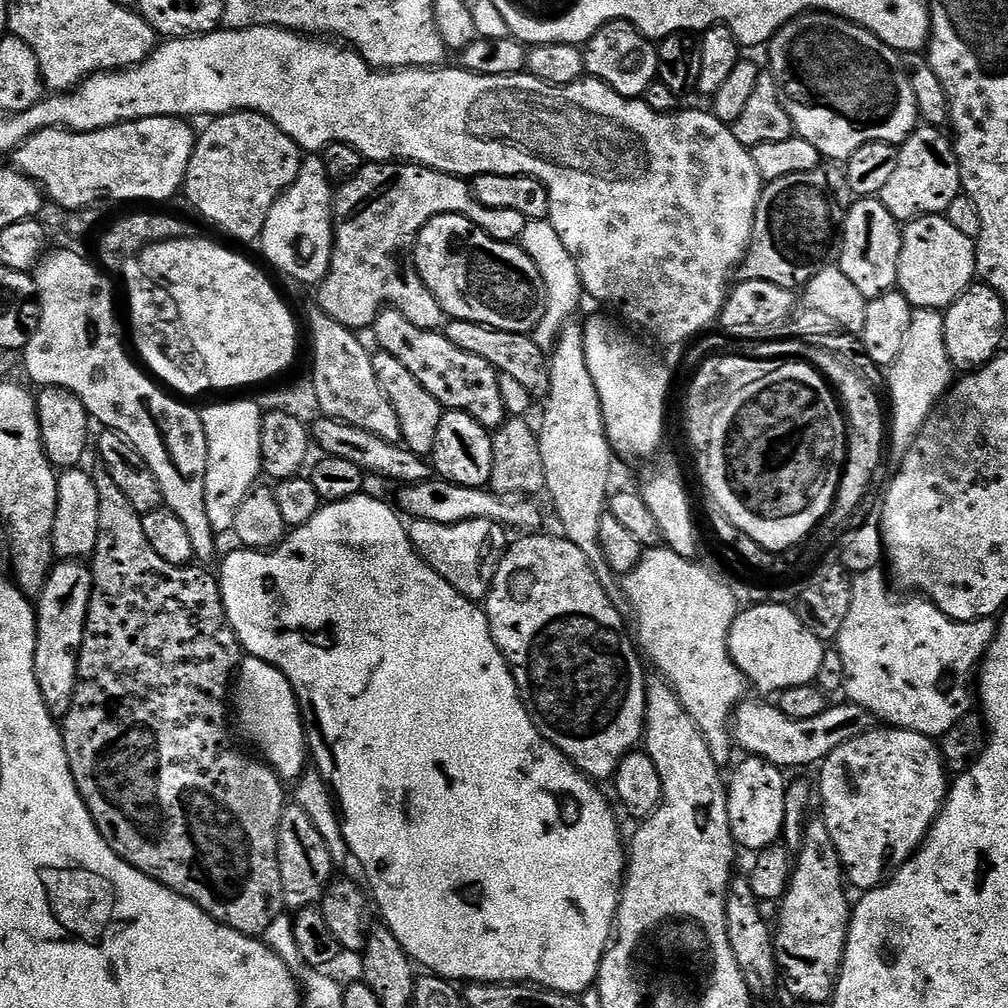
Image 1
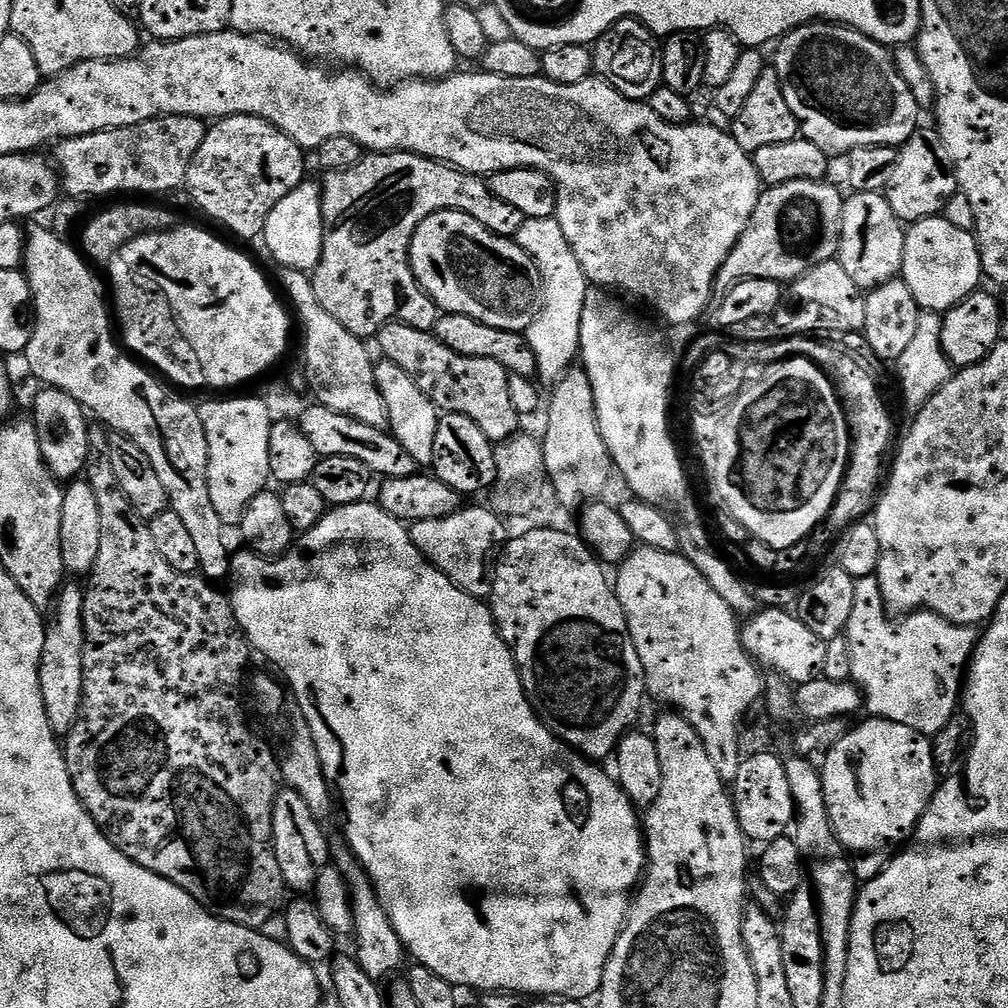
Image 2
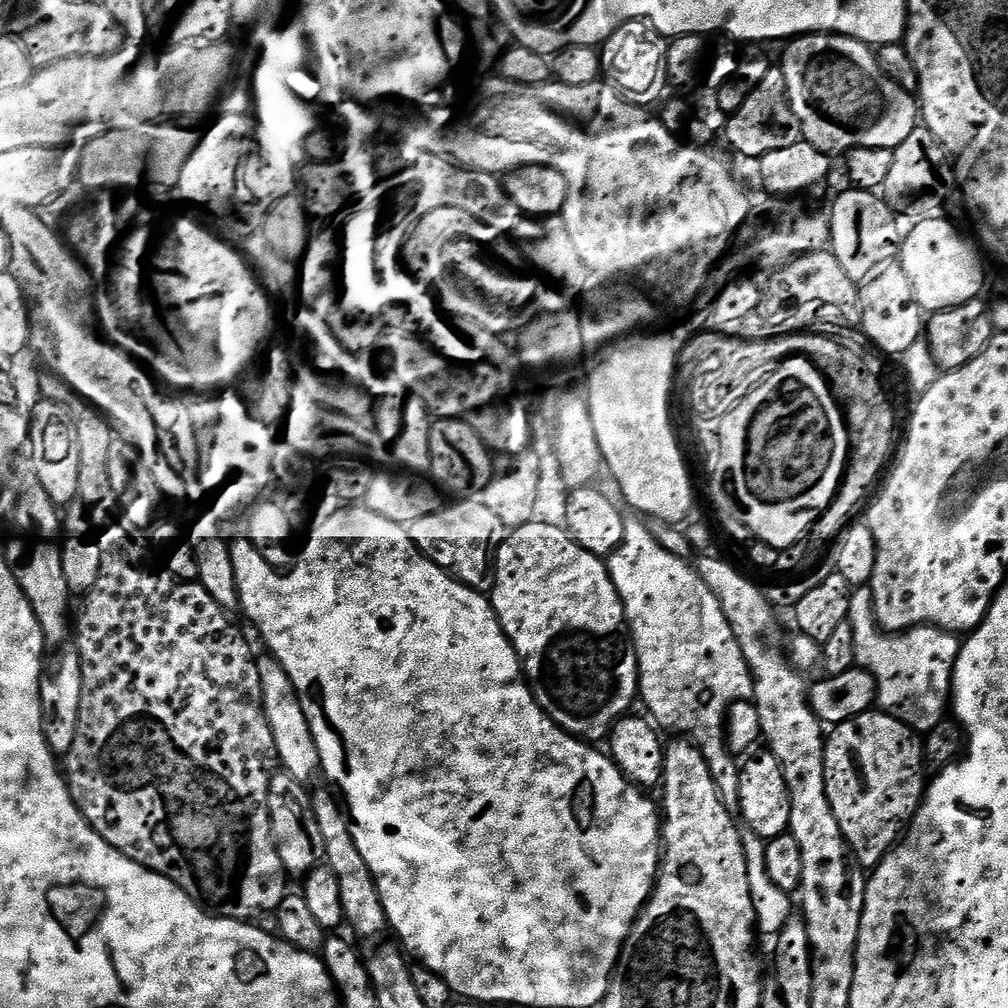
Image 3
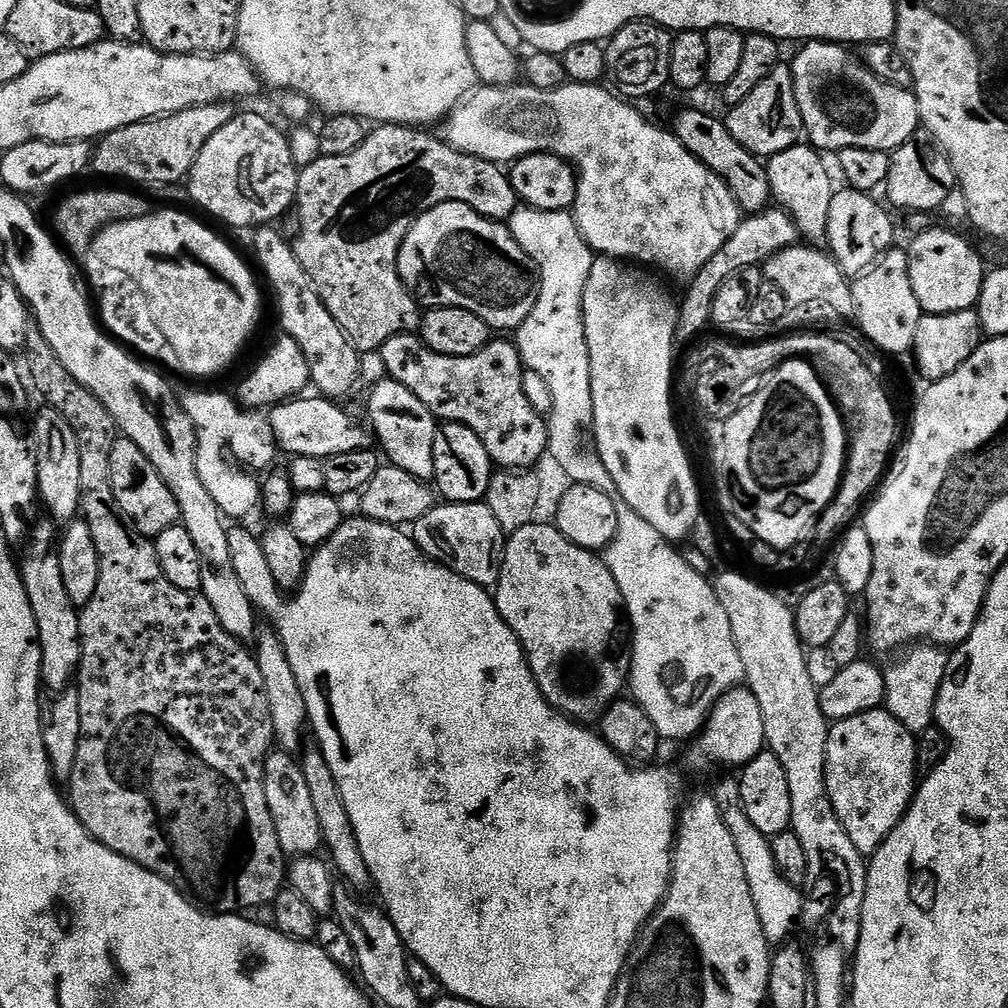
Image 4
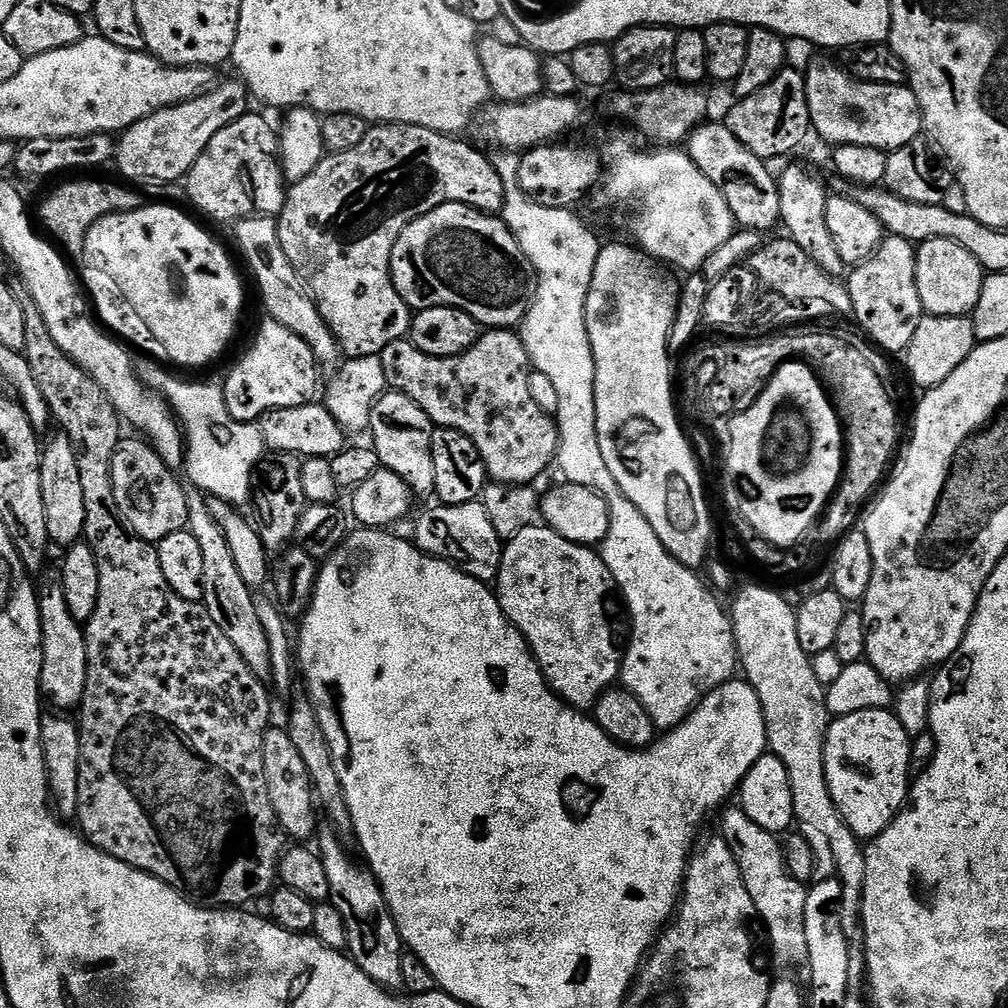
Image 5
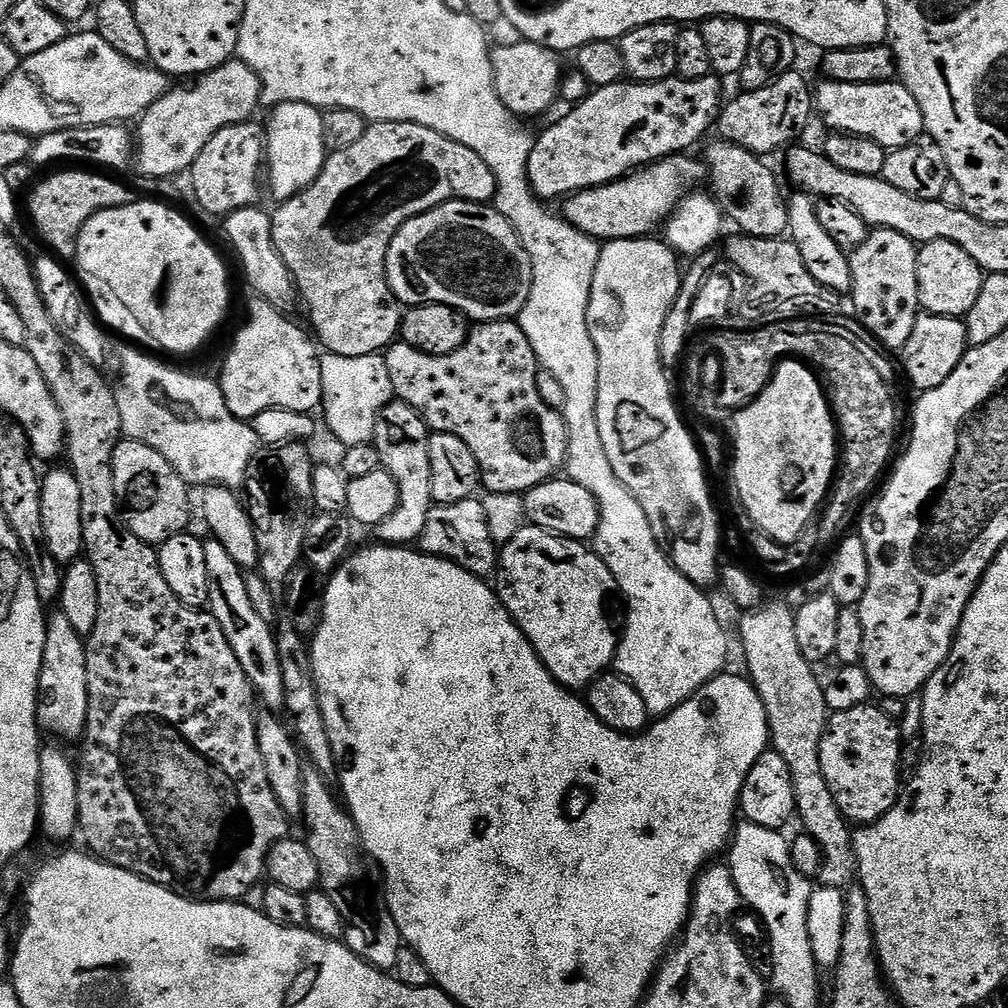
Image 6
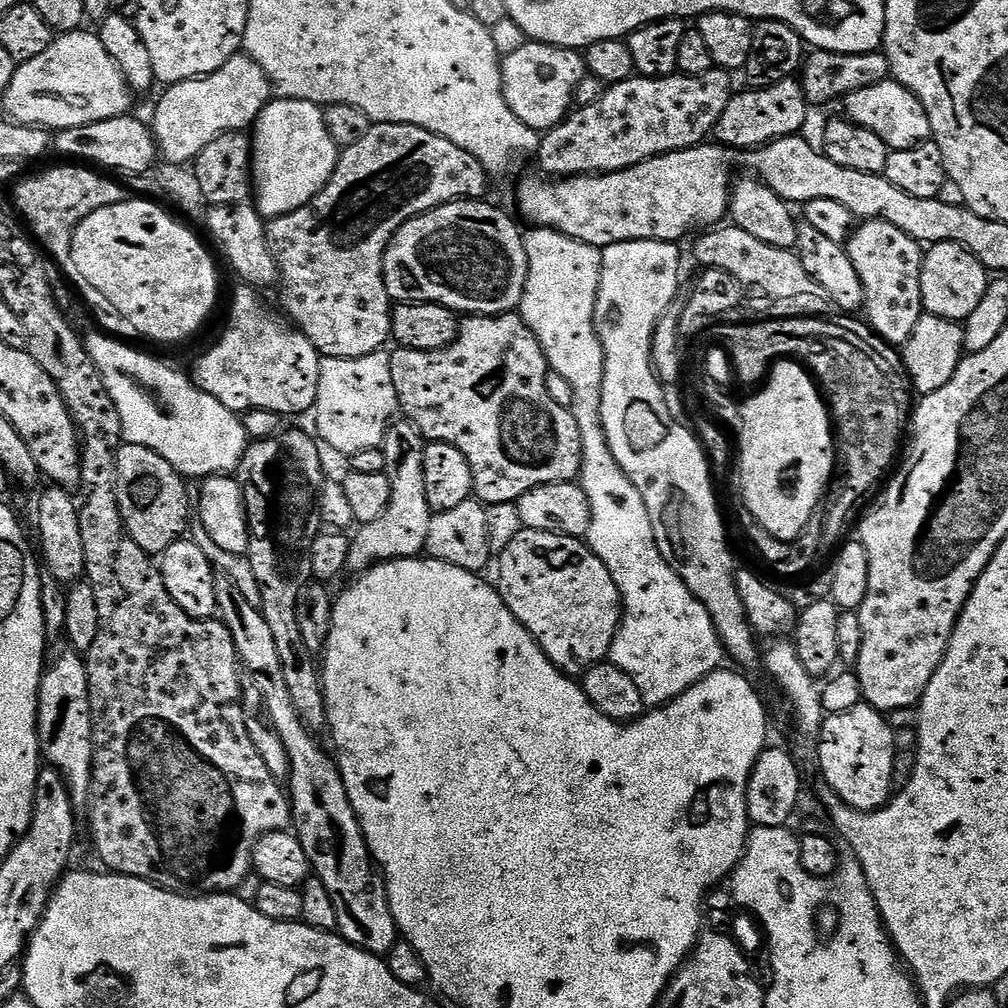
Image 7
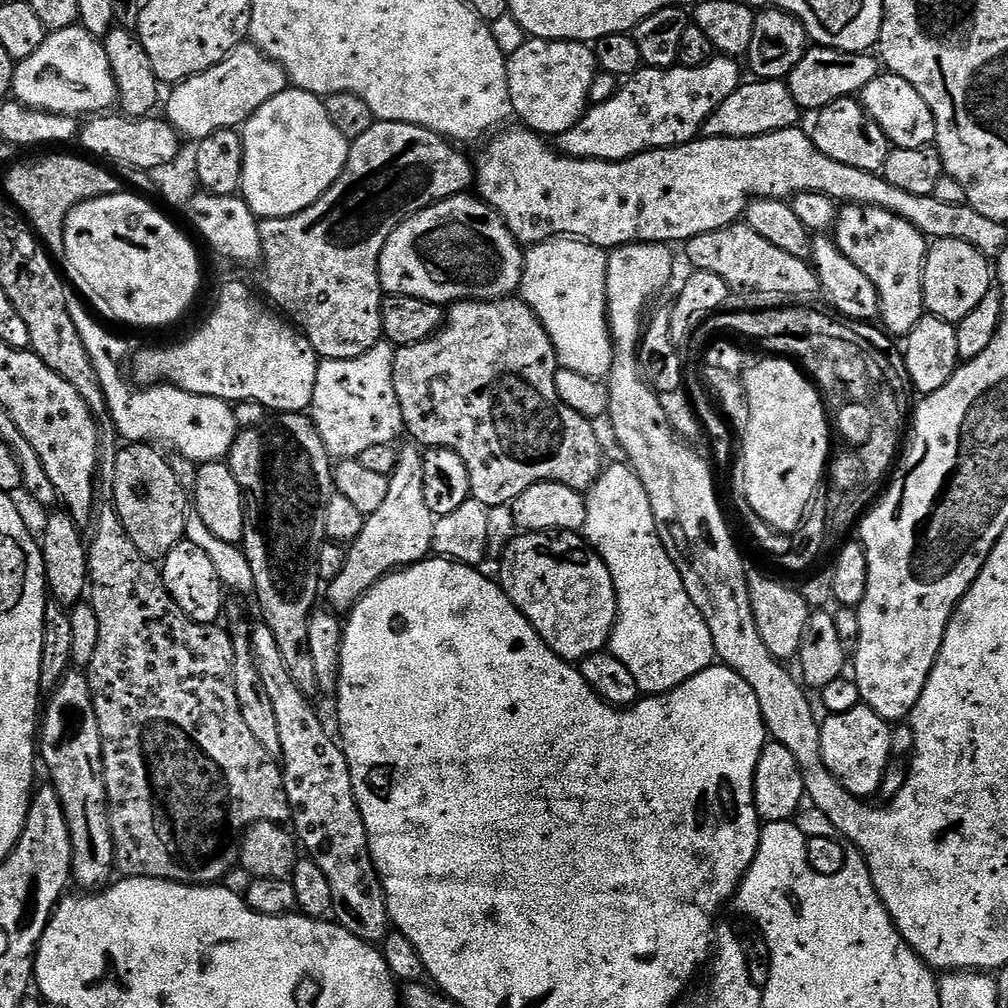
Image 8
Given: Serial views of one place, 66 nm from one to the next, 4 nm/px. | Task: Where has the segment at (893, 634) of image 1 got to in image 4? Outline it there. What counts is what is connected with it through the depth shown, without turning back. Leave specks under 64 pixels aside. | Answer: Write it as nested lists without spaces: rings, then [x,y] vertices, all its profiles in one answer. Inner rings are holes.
[[[921,642],[901,651],[895,657],[897,660],[889,668],[883,669],[886,682],[883,707],[891,716],[898,718],[898,722],[902,722],[902,726],[906,726],[906,730],[910,730],[913,734],[933,727],[936,719],[938,690],[946,674],[948,657],[949,653],[943,647]]]

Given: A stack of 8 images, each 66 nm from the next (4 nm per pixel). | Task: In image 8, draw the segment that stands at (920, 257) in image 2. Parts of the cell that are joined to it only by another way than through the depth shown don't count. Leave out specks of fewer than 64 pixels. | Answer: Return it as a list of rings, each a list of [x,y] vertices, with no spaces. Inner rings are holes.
[[[937,240],[929,247],[924,267],[924,307],[931,315],[958,322],[994,288],[989,257],[961,240]]]

